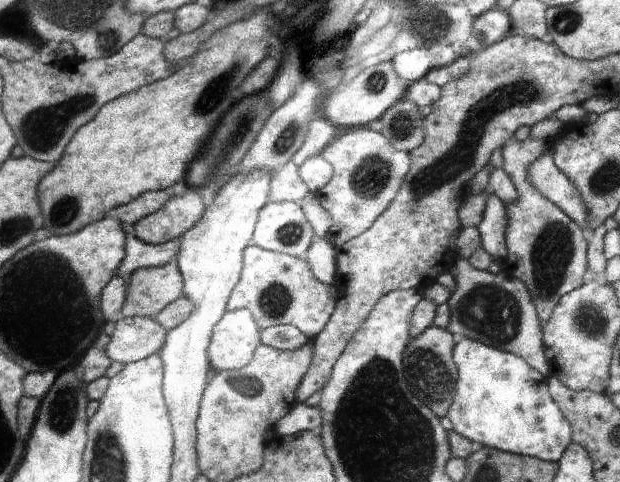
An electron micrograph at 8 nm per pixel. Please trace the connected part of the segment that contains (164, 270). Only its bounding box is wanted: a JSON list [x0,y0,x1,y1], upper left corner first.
[121,265,182,317]

